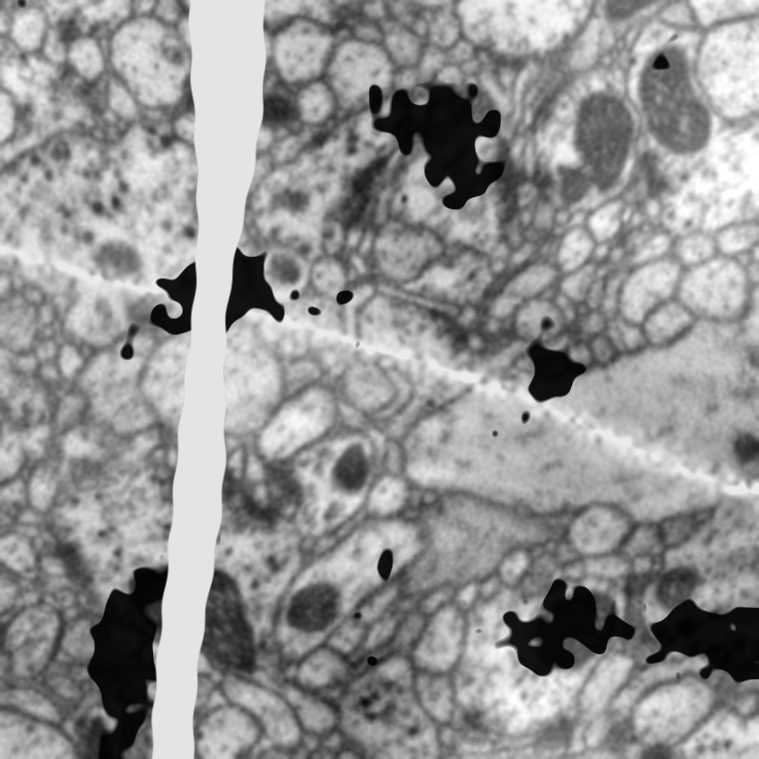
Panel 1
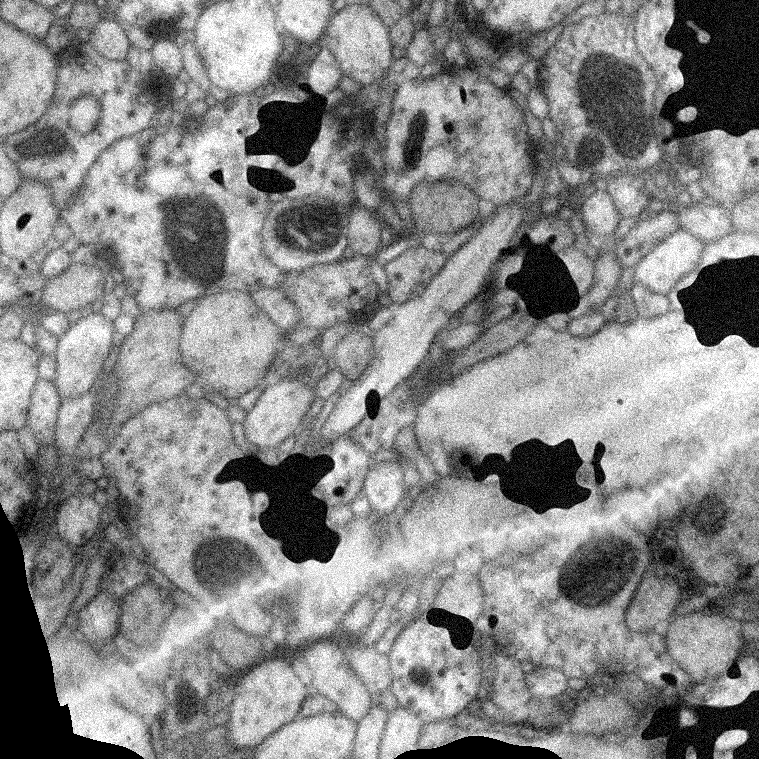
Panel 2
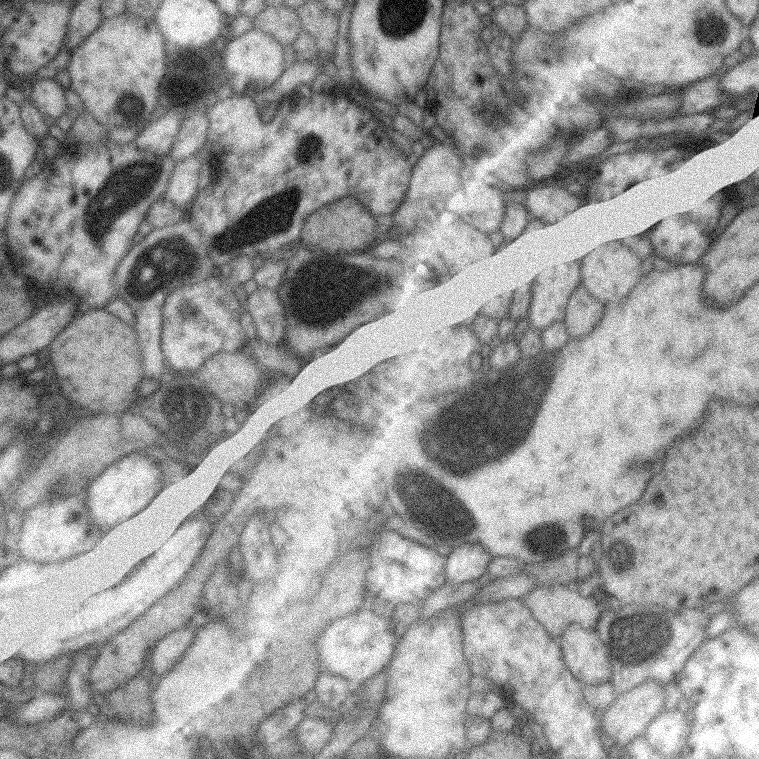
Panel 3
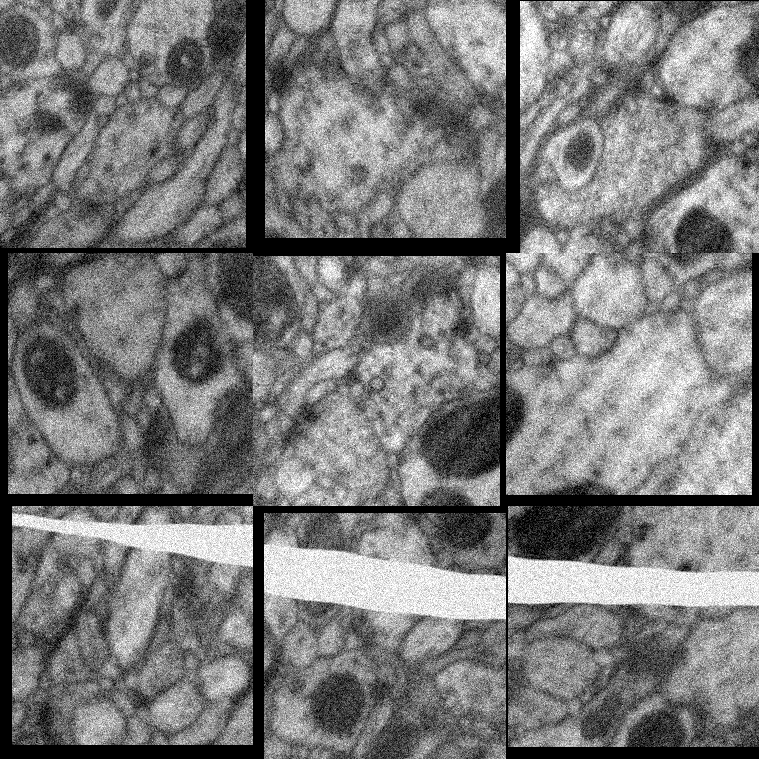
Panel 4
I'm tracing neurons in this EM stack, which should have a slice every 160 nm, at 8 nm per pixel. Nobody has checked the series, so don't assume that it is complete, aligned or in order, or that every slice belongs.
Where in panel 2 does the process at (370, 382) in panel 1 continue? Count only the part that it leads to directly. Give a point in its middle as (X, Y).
(352, 355)

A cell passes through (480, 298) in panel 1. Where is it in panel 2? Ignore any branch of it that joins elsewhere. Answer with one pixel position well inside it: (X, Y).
(449, 244)

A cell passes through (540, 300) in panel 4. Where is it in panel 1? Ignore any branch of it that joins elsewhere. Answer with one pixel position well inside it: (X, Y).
(646, 285)

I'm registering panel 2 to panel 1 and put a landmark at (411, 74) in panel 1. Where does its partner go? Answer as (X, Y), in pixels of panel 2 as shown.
(405, 39)

